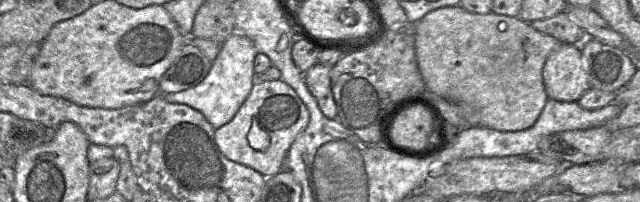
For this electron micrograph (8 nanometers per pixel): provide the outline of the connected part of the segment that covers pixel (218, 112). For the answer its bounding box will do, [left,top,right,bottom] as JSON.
[162,32,258,130]

